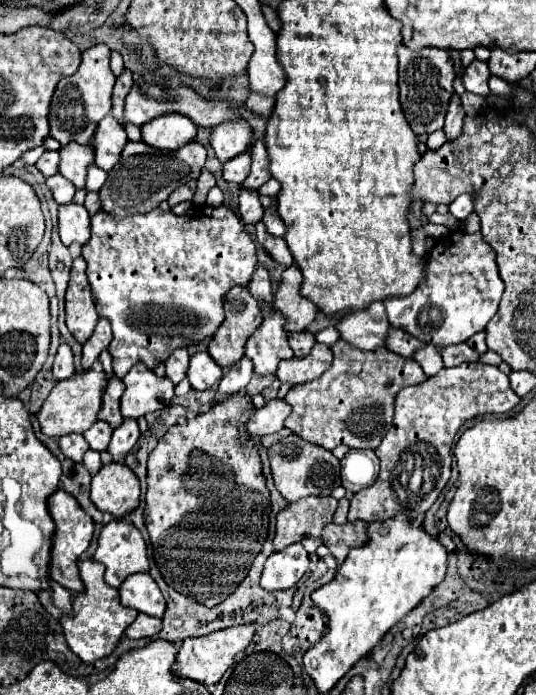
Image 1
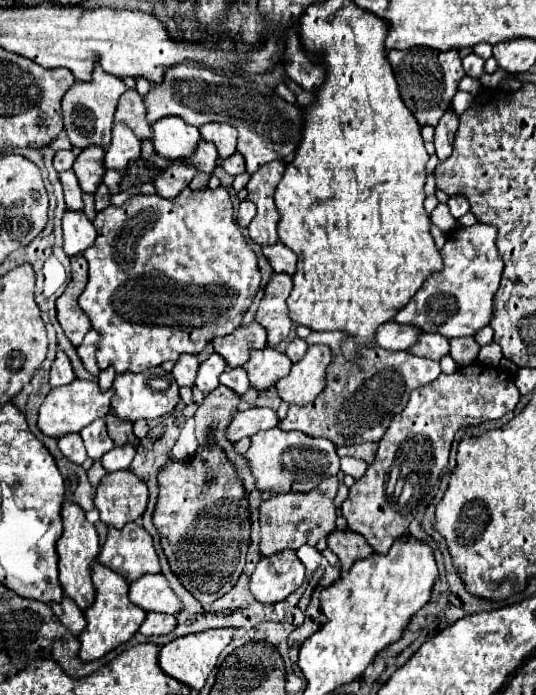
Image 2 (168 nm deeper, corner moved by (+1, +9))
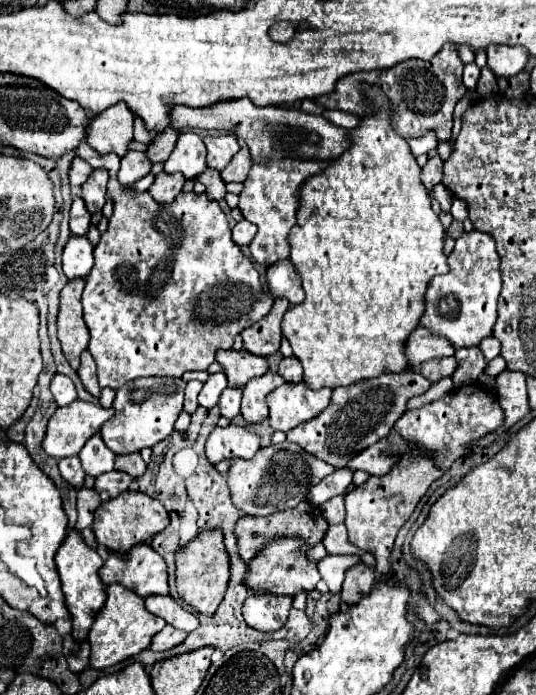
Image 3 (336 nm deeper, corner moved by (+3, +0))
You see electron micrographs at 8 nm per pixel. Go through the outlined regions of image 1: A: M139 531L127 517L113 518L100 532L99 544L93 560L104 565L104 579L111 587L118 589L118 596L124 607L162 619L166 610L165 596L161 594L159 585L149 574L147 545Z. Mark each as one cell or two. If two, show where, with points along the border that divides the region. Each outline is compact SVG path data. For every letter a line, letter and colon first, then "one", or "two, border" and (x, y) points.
A: two, border (148, 572), (134, 572), (118, 588)

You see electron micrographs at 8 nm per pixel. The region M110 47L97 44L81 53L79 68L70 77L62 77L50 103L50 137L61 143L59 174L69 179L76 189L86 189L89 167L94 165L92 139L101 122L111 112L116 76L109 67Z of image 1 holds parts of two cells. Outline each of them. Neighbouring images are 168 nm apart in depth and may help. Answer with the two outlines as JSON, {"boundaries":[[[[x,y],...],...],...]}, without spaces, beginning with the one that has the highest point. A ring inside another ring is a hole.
{"boundaries":[[[[97,44],[81,53],[79,68],[70,77],[62,77],[50,103],[50,137],[62,145],[77,142],[80,145],[92,144],[92,139],[101,122],[111,112],[113,87],[116,76],[109,67],[110,47]]],[[[68,143],[61,146],[58,154],[60,157],[59,174],[69,179],[76,189],[86,189],[88,169],[94,165],[92,144]]]]}

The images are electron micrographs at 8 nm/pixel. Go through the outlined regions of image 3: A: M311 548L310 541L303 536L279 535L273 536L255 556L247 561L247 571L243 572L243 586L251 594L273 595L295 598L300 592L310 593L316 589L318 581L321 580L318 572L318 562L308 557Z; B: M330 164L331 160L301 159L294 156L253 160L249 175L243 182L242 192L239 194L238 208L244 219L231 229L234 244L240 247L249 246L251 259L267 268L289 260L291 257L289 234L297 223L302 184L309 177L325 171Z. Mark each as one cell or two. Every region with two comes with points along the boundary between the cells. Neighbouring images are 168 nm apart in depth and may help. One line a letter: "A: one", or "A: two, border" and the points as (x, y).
A: one
B: two, border (244, 219), (249, 220), (256, 228), (256, 232), (249, 245)

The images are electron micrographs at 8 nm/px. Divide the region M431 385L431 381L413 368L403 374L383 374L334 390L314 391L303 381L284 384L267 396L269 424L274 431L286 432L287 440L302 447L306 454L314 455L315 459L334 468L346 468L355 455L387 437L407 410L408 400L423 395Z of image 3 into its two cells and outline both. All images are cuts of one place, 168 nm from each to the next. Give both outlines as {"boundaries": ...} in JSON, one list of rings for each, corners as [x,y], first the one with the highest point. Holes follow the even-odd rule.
{"boundaries":[[[[413,368],[403,374],[383,374],[379,377],[354,383],[349,387],[336,387],[331,403],[323,414],[287,431],[287,440],[302,447],[306,454],[329,463],[334,468],[346,468],[355,455],[387,437],[388,432],[407,410],[411,397],[423,395],[431,381]]],[[[303,381],[284,384],[266,399],[270,427],[274,431],[290,431],[317,418],[331,403],[333,390],[311,390]]]]}

